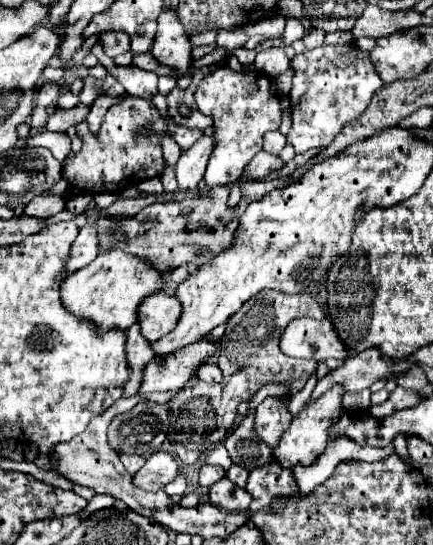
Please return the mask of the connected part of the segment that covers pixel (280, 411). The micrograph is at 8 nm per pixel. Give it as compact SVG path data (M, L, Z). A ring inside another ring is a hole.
M266 397L262 401L262 405L256 409L258 435L262 435L262 439L266 439L266 443L270 447L274 447L274 443L278 443L278 439L282 437L282 433L290 425L290 421L292 421L292 413L288 409L286 399Z

